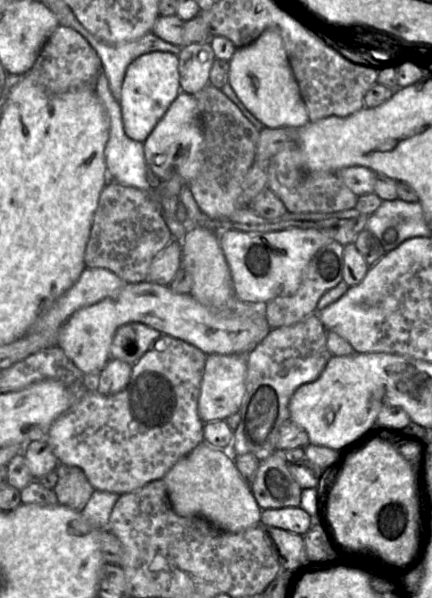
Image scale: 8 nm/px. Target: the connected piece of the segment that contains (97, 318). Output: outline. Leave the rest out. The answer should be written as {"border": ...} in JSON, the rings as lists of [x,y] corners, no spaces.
{"border":[[[144,281],[126,283],[116,295],[74,312],[61,326],[57,345],[81,371],[82,376],[99,376],[111,359],[110,347],[116,330],[130,322],[142,323],[158,330],[161,335],[181,339],[206,355],[247,354],[271,331],[264,310],[259,312],[259,316],[251,318],[217,313],[189,293],[177,294],[168,285]]]}

